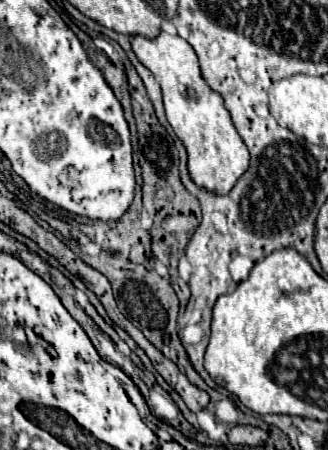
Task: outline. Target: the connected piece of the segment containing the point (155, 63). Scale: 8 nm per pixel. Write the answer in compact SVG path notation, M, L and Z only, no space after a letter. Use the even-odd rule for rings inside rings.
M168 20L162 22L160 35L156 39L134 35L130 37L130 43L138 61L152 71L162 87L166 119L188 151L190 179L200 189L206 189L214 195L226 195L236 185L238 177L246 173L250 165L250 153L242 137L234 129L222 95L206 85L206 79L202 77L198 65L198 55L194 53L192 45L178 36L175 27Z

